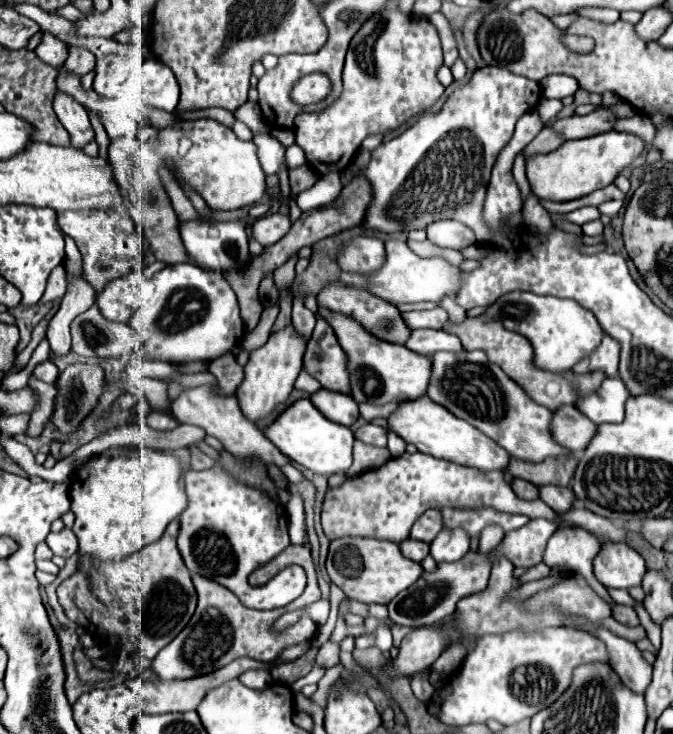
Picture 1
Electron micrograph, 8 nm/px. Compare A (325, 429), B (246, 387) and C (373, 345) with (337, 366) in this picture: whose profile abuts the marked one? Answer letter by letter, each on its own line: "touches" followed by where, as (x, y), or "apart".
A: apart
B: touches (303, 353)
C: touches (339, 346)

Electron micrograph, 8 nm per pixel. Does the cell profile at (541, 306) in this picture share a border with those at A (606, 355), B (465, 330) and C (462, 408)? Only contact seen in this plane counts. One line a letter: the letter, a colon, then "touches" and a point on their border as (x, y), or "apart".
A: touches (591, 353)
B: touches (529, 342)
C: apart

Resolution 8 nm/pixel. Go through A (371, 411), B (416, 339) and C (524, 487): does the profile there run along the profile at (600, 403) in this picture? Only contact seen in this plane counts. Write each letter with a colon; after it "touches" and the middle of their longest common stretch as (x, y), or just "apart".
A: apart
B: apart
C: apart

